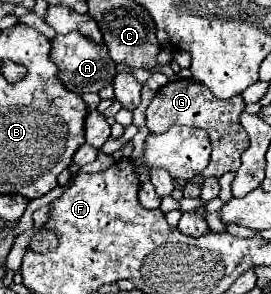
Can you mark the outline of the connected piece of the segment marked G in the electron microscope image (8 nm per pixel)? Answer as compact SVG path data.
M175 80L169 82L167 86L163 86L153 102L147 108L147 128L153 134L163 134L167 132L171 126L175 124L189 124L195 128L203 128L209 132L211 144L213 144L213 152L211 152L211 162L209 166L200 173L203 178L209 176L221 176L225 172L235 172L241 164L241 154L245 152L249 140L247 134L243 132L241 124L239 124L239 112L243 112L245 102L241 96L233 96L229 100L219 100L213 96L211 90L207 90L203 84L195 82L195 80Z

